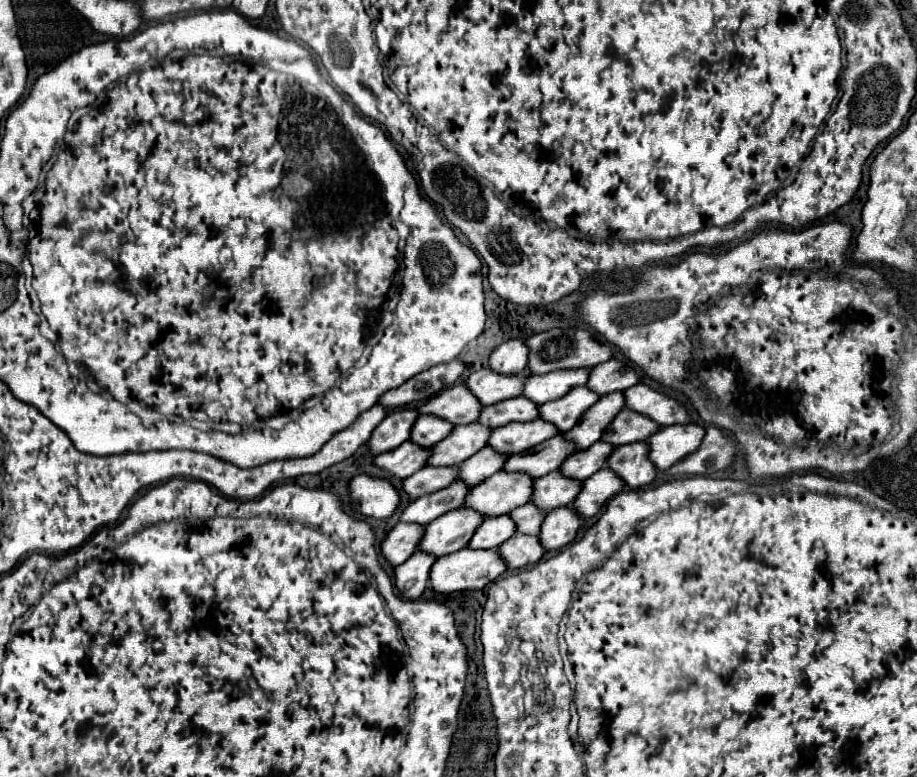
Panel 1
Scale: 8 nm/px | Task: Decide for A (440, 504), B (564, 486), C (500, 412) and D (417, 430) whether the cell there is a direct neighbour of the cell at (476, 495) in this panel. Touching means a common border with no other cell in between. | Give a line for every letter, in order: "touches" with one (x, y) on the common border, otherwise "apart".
A: touches (464, 497)
B: touches (532, 489)
C: apart
D: apart

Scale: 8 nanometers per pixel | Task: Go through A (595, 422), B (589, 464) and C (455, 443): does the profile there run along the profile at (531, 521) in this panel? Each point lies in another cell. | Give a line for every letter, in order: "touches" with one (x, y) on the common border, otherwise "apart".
A: apart
B: apart
C: apart

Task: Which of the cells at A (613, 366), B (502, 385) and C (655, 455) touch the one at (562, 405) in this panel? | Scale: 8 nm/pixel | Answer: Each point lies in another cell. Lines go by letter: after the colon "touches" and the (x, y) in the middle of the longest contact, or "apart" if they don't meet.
A: touches (593, 391)
B: apart
C: apart

